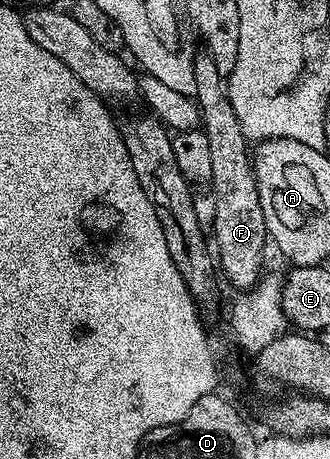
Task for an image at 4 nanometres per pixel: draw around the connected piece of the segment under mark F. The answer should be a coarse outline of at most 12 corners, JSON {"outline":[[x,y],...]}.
{"outline":[[194,54],[193,100],[209,139],[213,245],[235,291],[269,249],[253,153],[220,62]]}

